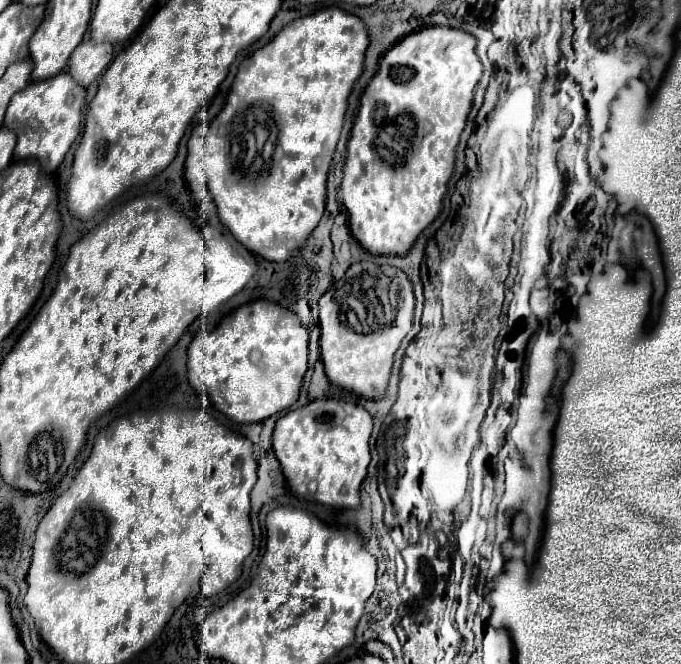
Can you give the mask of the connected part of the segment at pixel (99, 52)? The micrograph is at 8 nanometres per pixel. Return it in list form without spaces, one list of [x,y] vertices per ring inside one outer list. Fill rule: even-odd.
[[[96,41],[80,43],[70,57],[68,71],[76,79],[76,83],[88,87],[106,71],[112,57],[114,55],[110,43],[96,43]]]

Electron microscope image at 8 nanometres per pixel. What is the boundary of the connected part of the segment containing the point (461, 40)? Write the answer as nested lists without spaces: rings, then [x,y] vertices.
[[[424,27],[386,51],[360,99],[360,111],[348,141],[342,177],[342,203],[358,243],[374,255],[406,255],[418,235],[438,217],[448,179],[454,171],[454,149],[472,107],[482,63],[474,51],[476,37],[452,27]]]

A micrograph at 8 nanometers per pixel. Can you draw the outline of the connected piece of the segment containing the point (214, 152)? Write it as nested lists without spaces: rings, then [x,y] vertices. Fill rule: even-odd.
[[[330,7],[286,25],[268,45],[240,63],[228,101],[206,133],[210,147],[206,177],[220,221],[254,255],[288,261],[316,229],[324,213],[330,159],[344,125],[348,95],[362,73],[366,47],[364,23],[356,15]]]

